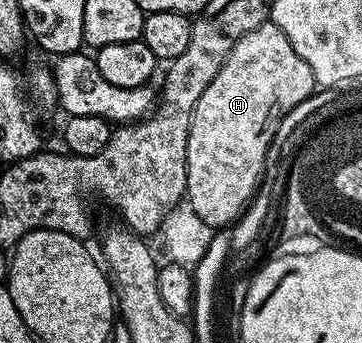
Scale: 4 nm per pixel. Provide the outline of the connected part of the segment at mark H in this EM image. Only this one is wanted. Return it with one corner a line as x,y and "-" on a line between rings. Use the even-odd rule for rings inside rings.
273,23
256,27
256,31
248,31
248,35
232,47
216,79
212,79
204,95
200,95
200,103
196,103
188,131
185,200
213,230
221,230
221,225
233,226
245,213
246,206
258,189
258,182
264,176
262,168
266,165
266,153
271,152
270,144
276,131
284,125
284,118
290,114
292,107
308,99
315,89
312,67
296,55
296,47
288,43
288,35
284,35
280,27

